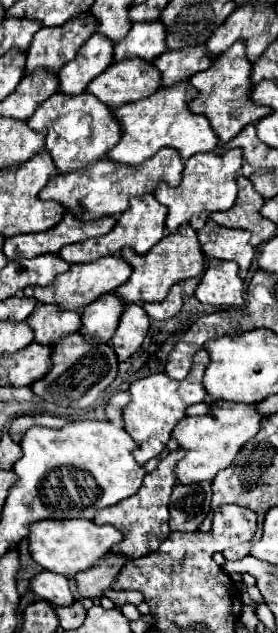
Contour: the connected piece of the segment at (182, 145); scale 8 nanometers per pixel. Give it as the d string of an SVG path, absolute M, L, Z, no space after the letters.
M180 81L170 87L160 87L154 95L138 99L136 103L124 103L124 107L118 107L114 115L124 127L124 135L120 143L108 151L108 157L124 165L140 165L162 147L178 149L184 161L196 153L214 151L220 145L220 139L210 127L210 121L206 121L204 115L192 113L188 107L188 101L196 95L198 91L190 85L190 81Z

